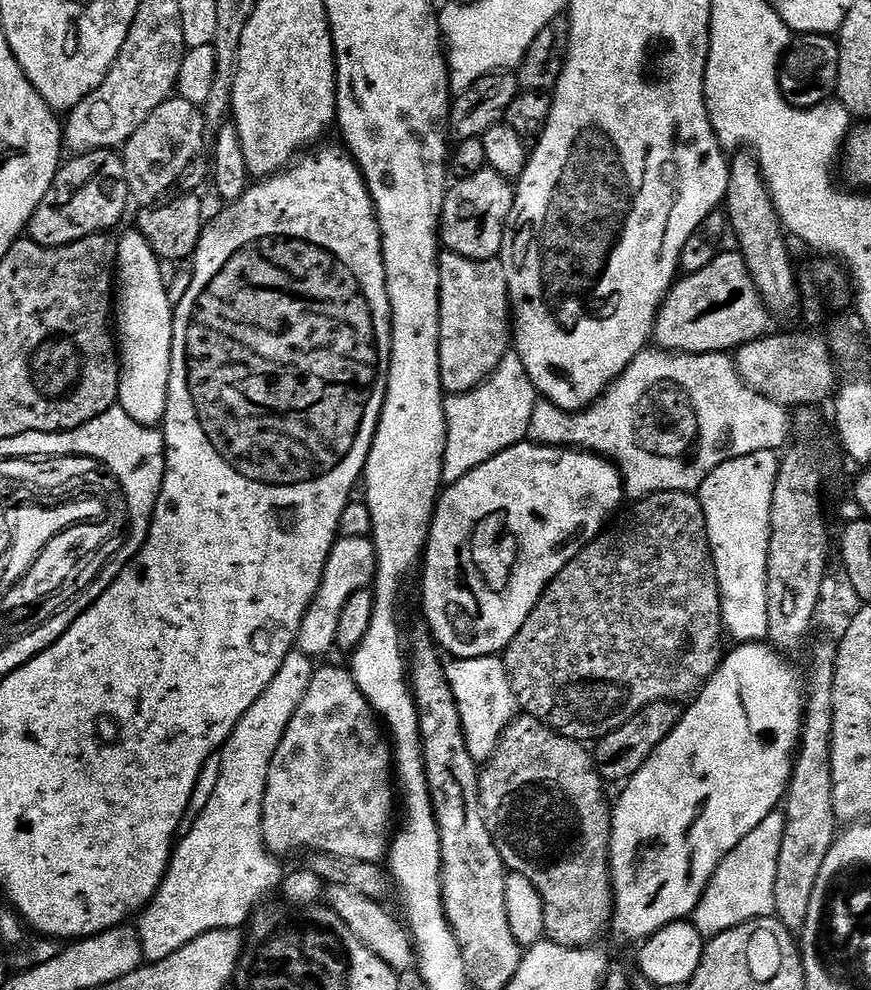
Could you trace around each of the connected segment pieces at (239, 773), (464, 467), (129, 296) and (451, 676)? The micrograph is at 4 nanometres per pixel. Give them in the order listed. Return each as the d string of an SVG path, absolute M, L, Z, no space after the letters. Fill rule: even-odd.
M299 650L289 652L268 689L260 695L258 702L254 702L254 706L250 706L250 710L246 710L243 718L236 723L236 729L228 735L228 741L219 753L220 777L212 788L212 797L201 810L200 817L193 822L192 829L179 837L156 897L139 913L138 937L145 961L170 958L170 954L182 950L182 946L194 942L194 938L207 932L219 928L239 929L240 924L247 925L254 909L263 901L260 899L267 892L275 888L277 891L281 887L286 872L280 869L281 861L273 856L264 841L262 806L266 798L270 762L310 686L313 671L313 657L305 656Z
M514 350L505 354L495 374L488 377L479 388L449 395L444 401L448 441L444 447L443 483L450 485L458 482L458 478L503 448L521 443L527 437L537 399L538 393L530 374L526 374L526 366L522 366L522 358L518 358Z
M131 230L119 237L116 246L116 271L118 277L118 303L114 308L114 332L118 337L120 362L120 394L118 403L130 415L134 422L147 426L156 426L163 421L170 386L170 362L172 361L172 343L174 342L173 297L168 297L168 288L164 285L162 261L150 242L139 230Z
M499 655L465 660L452 658L445 663L444 669L450 682L450 690L454 690L454 702L458 702L466 746L473 760L487 762L500 747L505 739L504 731L511 726L512 719L518 713L516 696L512 693L504 661Z

